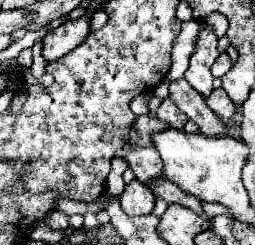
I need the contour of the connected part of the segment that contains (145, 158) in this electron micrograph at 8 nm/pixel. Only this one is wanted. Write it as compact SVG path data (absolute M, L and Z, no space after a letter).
M154 147L146 149L126 149L124 159L130 169L134 171L136 179L147 184L156 179L162 179L162 165L160 165L160 155L156 153Z

